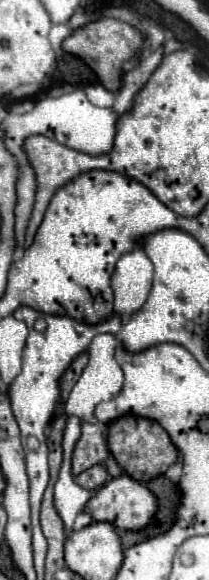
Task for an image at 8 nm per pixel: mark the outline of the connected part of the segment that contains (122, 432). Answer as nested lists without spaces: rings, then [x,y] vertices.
[[[123,415],[111,421],[107,427],[107,445],[119,467],[131,479],[137,479],[137,483],[147,483],[159,473],[165,473],[177,461],[177,449],[165,429],[157,421],[137,415]]]

